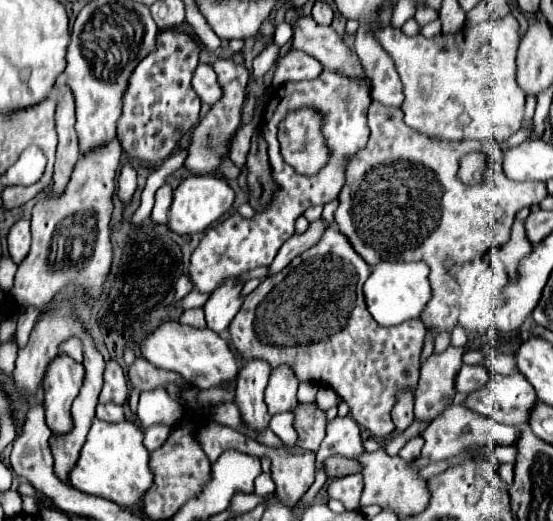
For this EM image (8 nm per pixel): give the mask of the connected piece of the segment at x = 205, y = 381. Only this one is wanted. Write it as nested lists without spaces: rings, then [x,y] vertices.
[[[163,322],[159,328],[155,328],[143,342],[141,342],[141,354],[155,364],[157,368],[173,370],[183,376],[183,380],[189,380],[191,384],[199,386],[201,390],[207,390],[211,386],[219,384],[235,384],[239,366],[235,352],[231,350],[229,342],[223,340],[219,334],[215,334],[209,328],[191,328],[181,326],[179,322]]]

